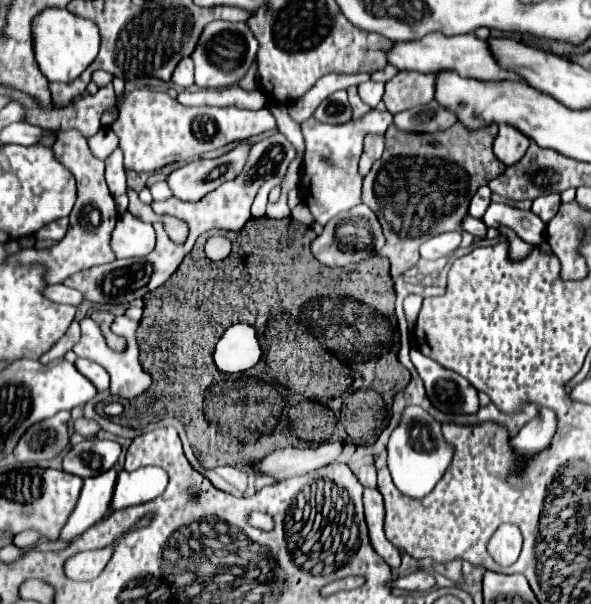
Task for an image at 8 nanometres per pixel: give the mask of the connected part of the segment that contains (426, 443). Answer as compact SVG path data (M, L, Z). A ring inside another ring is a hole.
M406 406L388 442L388 468L396 488L412 498L424 498L444 476L452 458L454 446L444 440L440 432L440 422L420 406Z

